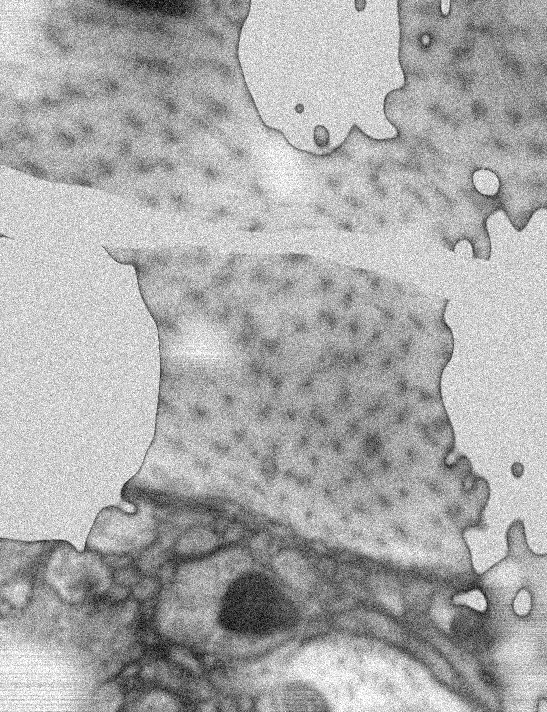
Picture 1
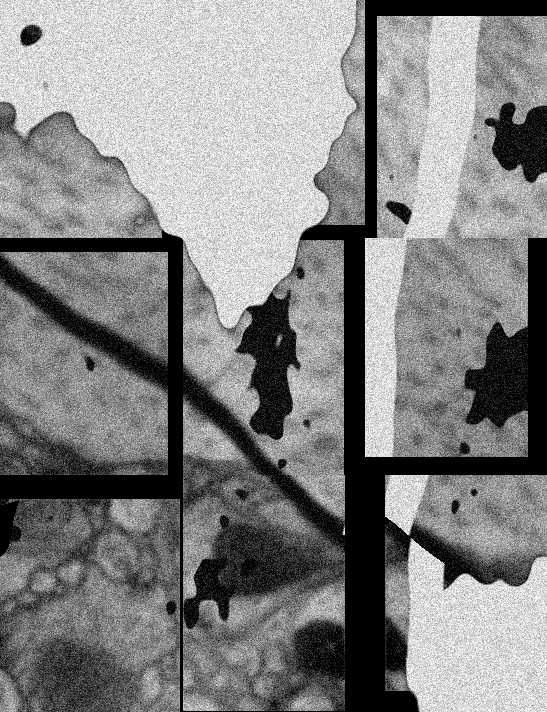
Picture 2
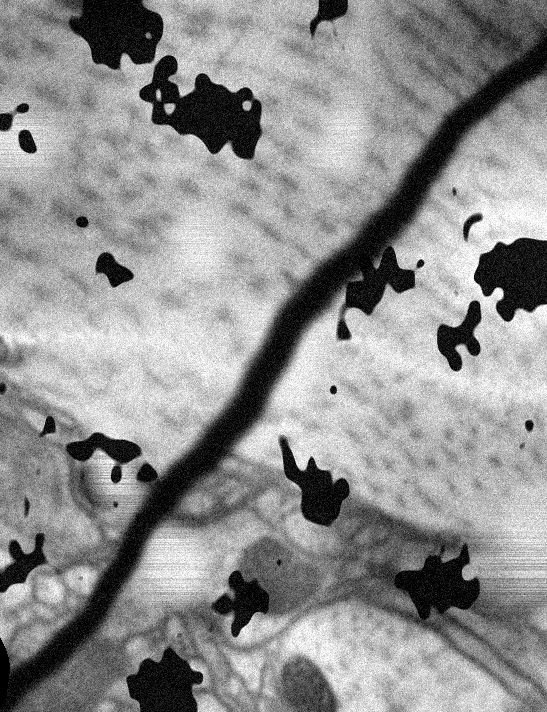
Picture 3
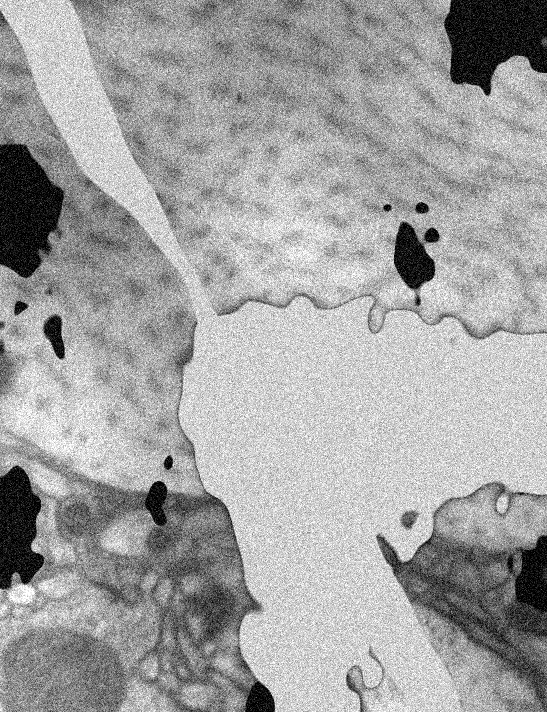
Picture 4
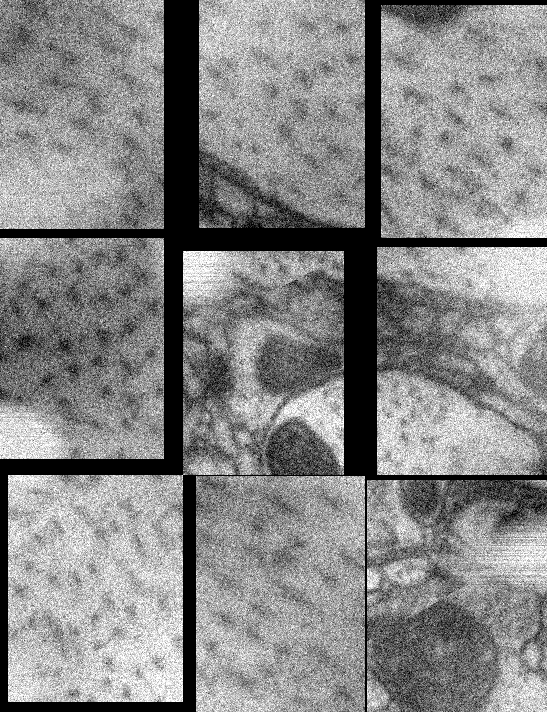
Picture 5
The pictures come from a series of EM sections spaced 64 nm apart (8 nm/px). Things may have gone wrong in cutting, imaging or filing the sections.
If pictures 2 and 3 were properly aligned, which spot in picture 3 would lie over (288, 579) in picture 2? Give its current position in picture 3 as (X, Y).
(286, 604)

